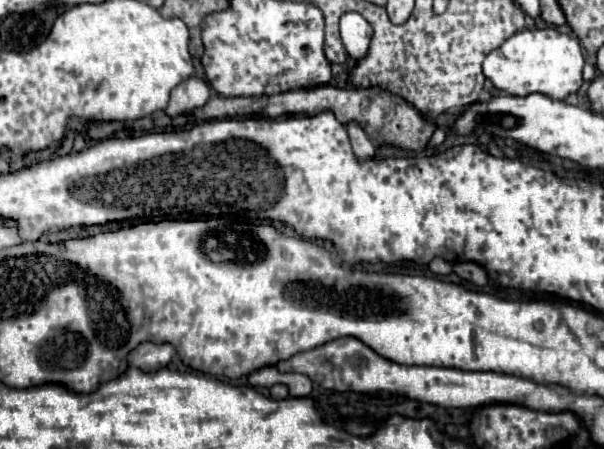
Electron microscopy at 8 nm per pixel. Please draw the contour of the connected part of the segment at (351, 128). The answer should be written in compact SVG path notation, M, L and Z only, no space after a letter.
M350 121L350 123L346 125L346 131L348 131L348 135L350 135L350 143L352 143L352 149L354 149L354 153L358 155L358 159L366 159L366 157L374 157L374 155L376 155L374 145L370 143L368 135L364 133L364 129L362 129L358 123Z

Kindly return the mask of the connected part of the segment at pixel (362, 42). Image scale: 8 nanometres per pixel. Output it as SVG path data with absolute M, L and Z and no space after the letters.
M346 13L340 19L340 37L346 53L358 61L368 55L372 41L372 25L360 13Z

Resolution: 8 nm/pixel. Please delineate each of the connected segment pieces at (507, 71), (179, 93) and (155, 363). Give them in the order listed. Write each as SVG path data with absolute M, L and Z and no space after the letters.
M554 27L534 31L522 29L506 39L498 49L490 51L482 67L494 87L506 91L508 95L524 97L526 93L546 93L548 97L566 99L582 85L584 55L578 38L572 34L562 33Z
M190 77L182 85L172 89L170 103L166 107L166 115L178 117L178 115L190 113L190 111L194 111L198 107L204 107L204 103L208 99L210 99L208 83L198 79L198 77Z
M140 343L134 351L130 351L130 365L146 369L146 371L158 371L170 363L176 349L170 343Z

